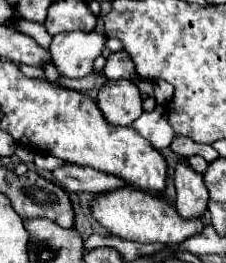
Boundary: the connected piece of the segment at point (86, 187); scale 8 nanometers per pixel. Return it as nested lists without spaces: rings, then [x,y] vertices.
[[[62,165],[52,171],[54,179],[58,181],[60,187],[66,191],[88,191],[88,193],[102,193],[110,189],[118,189],[120,185],[126,185],[122,179],[100,173],[92,167],[78,167],[78,165]]]

